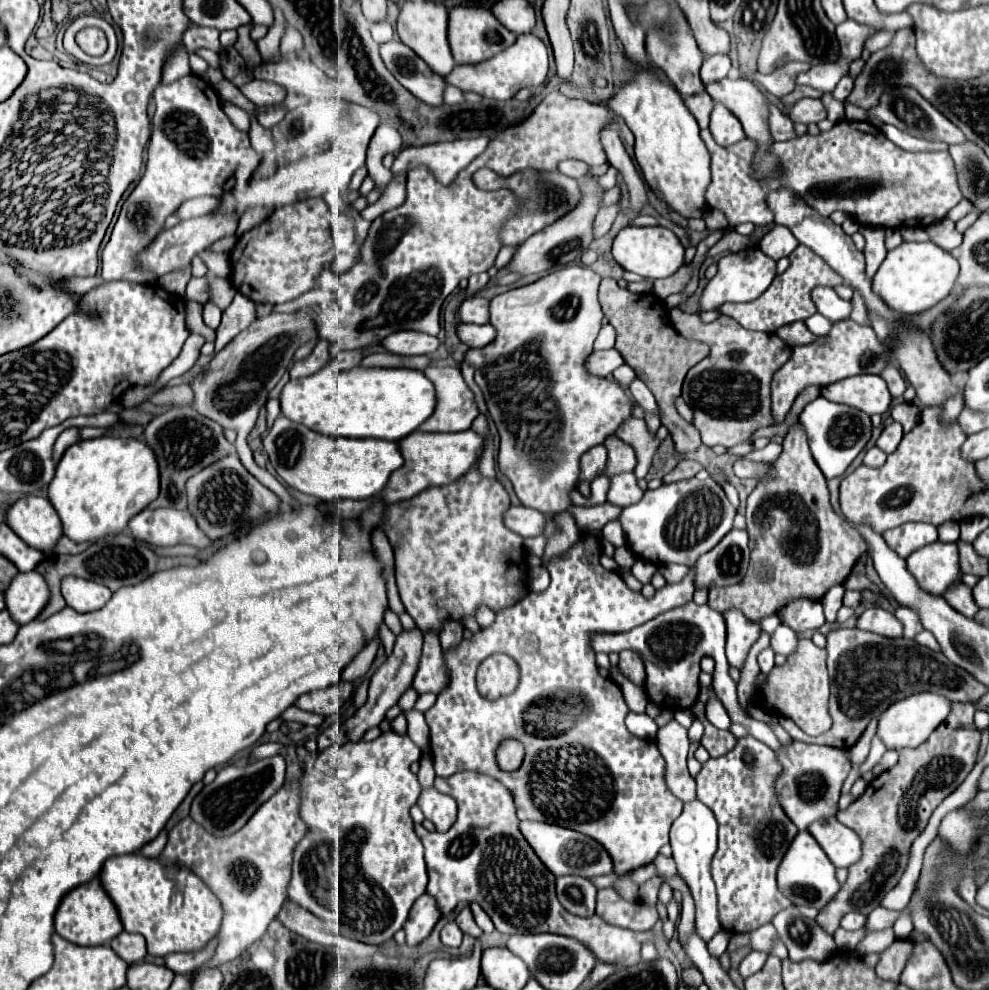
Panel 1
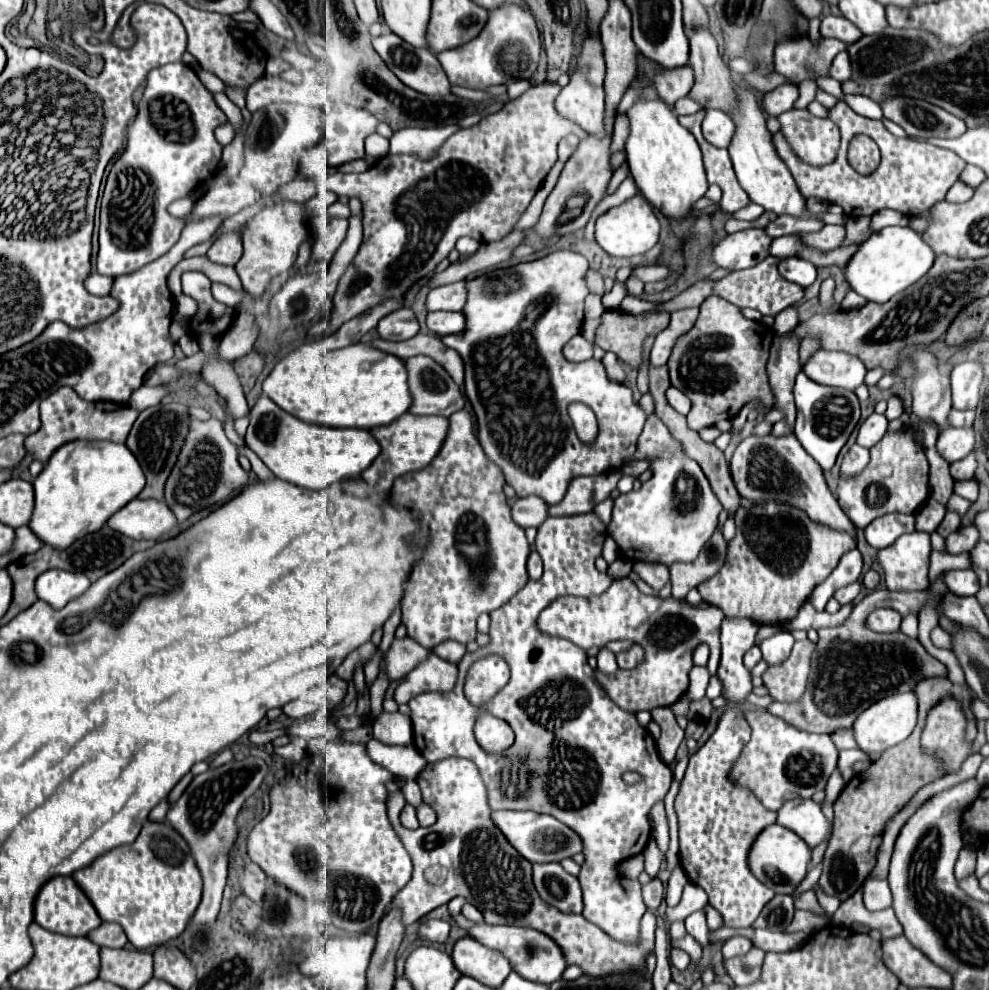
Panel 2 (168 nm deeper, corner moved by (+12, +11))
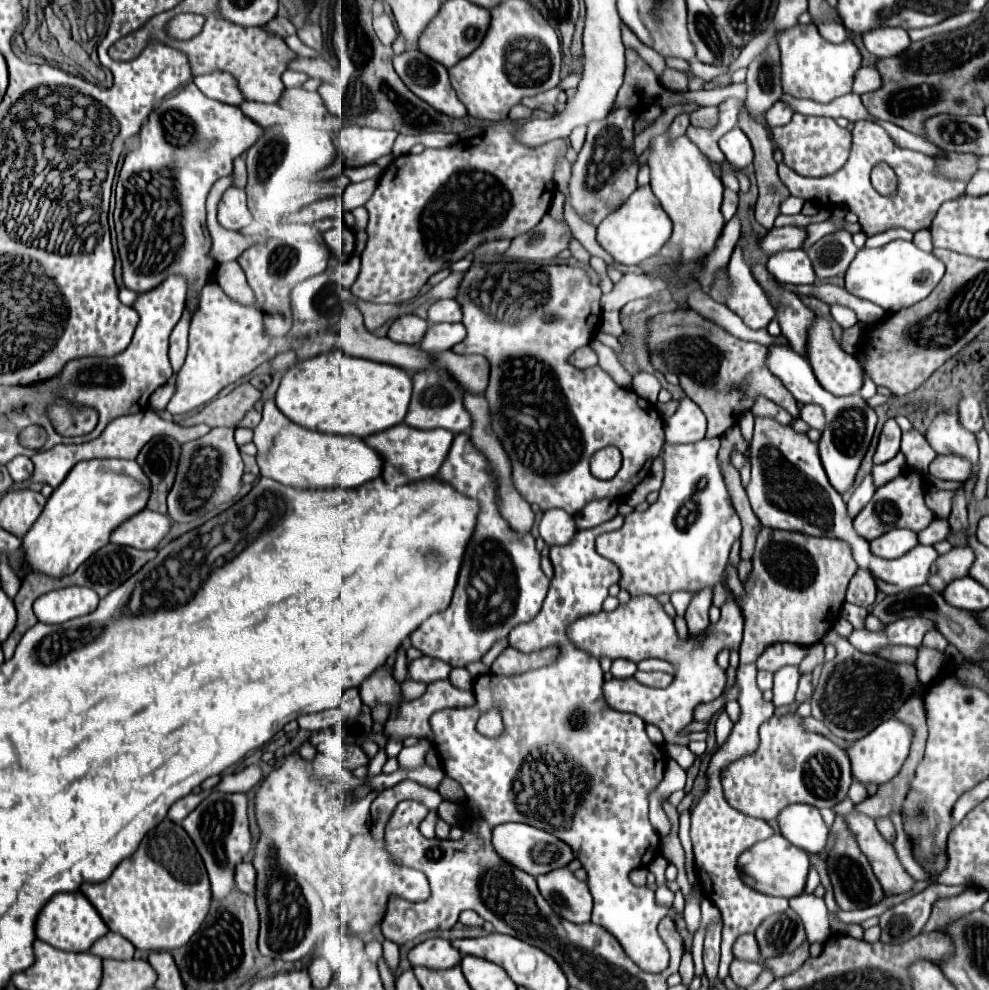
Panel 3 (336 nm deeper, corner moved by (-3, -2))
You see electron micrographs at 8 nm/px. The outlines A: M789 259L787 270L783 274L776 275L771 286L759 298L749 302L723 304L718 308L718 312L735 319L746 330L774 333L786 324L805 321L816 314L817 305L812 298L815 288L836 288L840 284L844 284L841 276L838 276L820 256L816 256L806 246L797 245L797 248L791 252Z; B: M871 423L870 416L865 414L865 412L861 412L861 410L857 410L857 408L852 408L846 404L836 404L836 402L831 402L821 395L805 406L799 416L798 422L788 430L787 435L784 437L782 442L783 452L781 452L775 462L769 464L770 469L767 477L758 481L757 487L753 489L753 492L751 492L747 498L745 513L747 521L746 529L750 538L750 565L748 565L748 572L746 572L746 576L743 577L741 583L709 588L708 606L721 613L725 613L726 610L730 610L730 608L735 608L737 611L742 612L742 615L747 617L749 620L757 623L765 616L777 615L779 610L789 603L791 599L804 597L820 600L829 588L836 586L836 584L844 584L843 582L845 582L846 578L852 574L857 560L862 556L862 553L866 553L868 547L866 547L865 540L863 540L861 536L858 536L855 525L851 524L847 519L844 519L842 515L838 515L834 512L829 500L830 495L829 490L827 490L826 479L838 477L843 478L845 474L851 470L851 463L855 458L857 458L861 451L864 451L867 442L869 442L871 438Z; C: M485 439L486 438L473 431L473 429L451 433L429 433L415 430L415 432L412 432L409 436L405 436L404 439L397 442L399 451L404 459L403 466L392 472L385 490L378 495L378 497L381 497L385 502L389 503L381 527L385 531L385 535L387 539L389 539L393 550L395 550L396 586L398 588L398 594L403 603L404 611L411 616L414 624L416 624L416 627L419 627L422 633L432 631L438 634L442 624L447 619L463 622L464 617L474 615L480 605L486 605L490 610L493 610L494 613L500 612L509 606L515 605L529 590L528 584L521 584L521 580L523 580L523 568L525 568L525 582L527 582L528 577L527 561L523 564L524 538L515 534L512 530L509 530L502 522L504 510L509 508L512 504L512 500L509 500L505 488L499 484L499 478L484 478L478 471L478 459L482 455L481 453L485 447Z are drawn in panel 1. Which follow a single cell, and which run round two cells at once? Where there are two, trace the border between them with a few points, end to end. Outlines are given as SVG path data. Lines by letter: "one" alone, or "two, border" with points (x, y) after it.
A: one
B: two, border (799, 422), (805, 434), (810, 454), (819, 471), (826, 478)
C: two, border (477, 463), (465, 475), (454, 482), (427, 487), (407, 499), (393, 502), (389, 505)

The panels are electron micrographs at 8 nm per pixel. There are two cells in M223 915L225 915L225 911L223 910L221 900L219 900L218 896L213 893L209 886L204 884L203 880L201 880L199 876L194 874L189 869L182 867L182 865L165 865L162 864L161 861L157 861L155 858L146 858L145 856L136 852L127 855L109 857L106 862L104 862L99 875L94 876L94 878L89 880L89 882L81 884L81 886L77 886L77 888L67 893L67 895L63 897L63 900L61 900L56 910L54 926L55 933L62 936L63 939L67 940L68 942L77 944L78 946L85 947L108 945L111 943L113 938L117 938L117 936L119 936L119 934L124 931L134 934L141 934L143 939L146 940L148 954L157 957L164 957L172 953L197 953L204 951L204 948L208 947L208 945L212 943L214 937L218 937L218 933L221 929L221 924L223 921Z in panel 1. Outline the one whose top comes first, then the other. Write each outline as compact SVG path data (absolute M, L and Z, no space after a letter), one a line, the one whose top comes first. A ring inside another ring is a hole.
M136 852L109 857L98 876L106 895L111 897L119 911L124 931L141 934L146 940L148 954L164 957L172 953L197 953L204 951L214 937L218 937L225 915L221 900L199 876L182 865L165 865L155 858L146 858Z
M98 875L63 897L55 913L54 926L55 933L63 939L85 947L108 945L113 938L124 932L119 911L111 897L106 895Z

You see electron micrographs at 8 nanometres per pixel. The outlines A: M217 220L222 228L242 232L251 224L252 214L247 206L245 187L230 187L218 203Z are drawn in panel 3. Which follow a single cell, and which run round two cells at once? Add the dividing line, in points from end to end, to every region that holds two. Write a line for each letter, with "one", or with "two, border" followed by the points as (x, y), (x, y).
A: one

